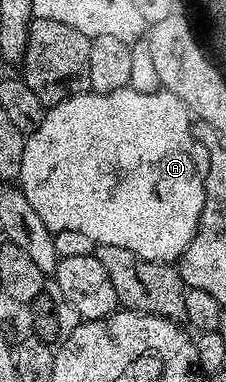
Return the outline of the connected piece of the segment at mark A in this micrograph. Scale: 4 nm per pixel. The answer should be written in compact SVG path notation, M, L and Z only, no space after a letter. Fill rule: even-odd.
M159 88L149 95L143 92L136 92L132 89L115 90L109 94L79 94L73 98L62 100L62 104L49 106L43 111L44 119L36 126L33 134L29 133L24 139L24 151L22 152L22 168L18 185L20 190L30 200L30 205L34 207L34 212L46 224L46 228L53 234L58 232L82 232L90 236L102 246L113 246L114 248L126 248L126 252L134 252L134 256L142 256L142 260L151 262L167 262L169 264L179 263L186 248L196 235L198 220L202 216L202 208L206 200L206 172L208 171L208 152L200 145L197 135L192 135L193 115L186 104L178 100L170 91Z

